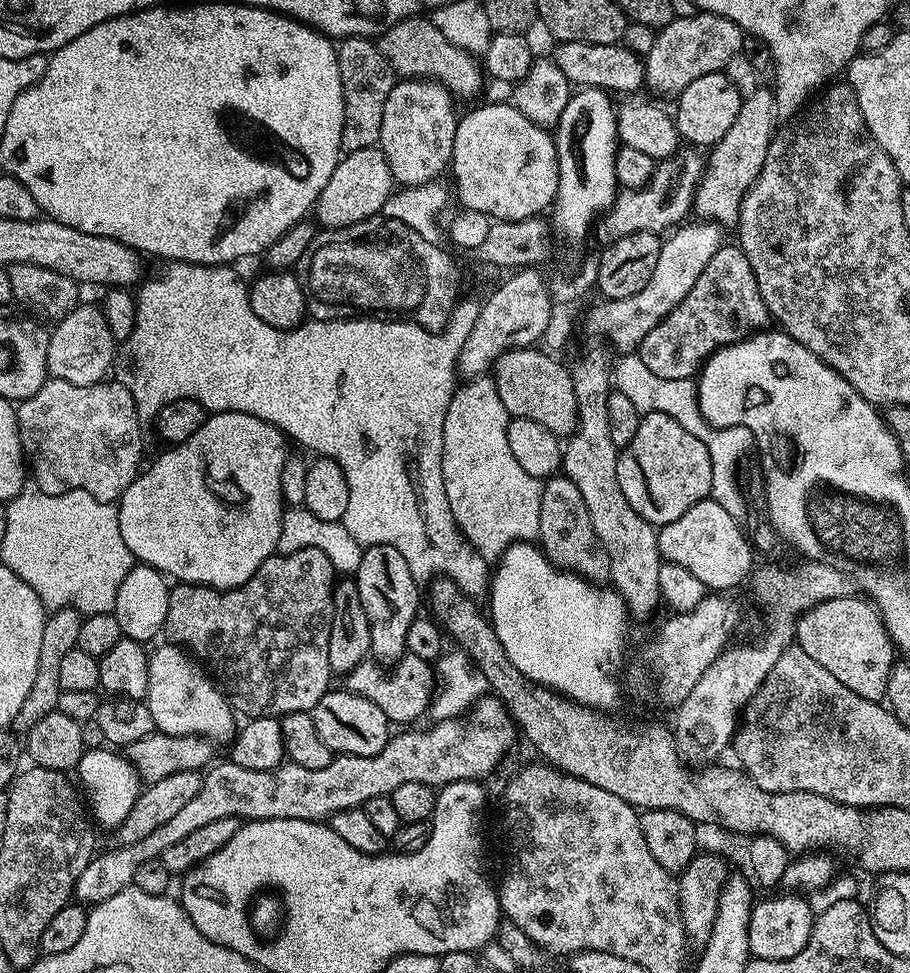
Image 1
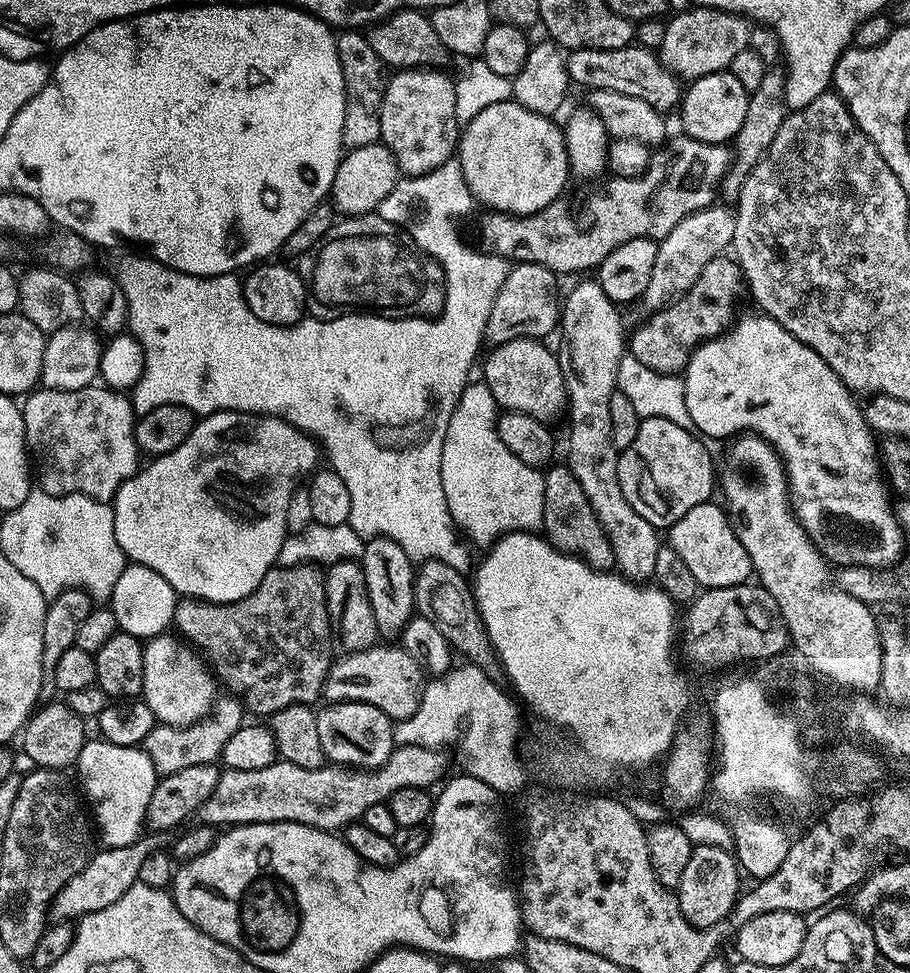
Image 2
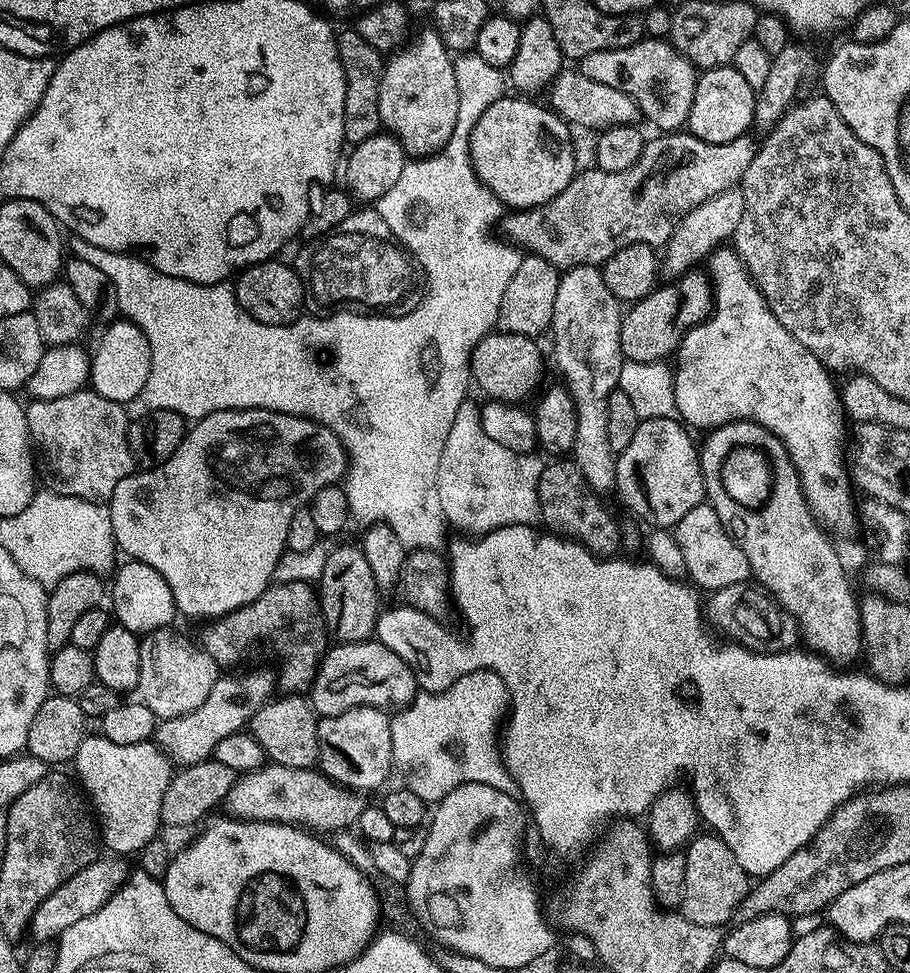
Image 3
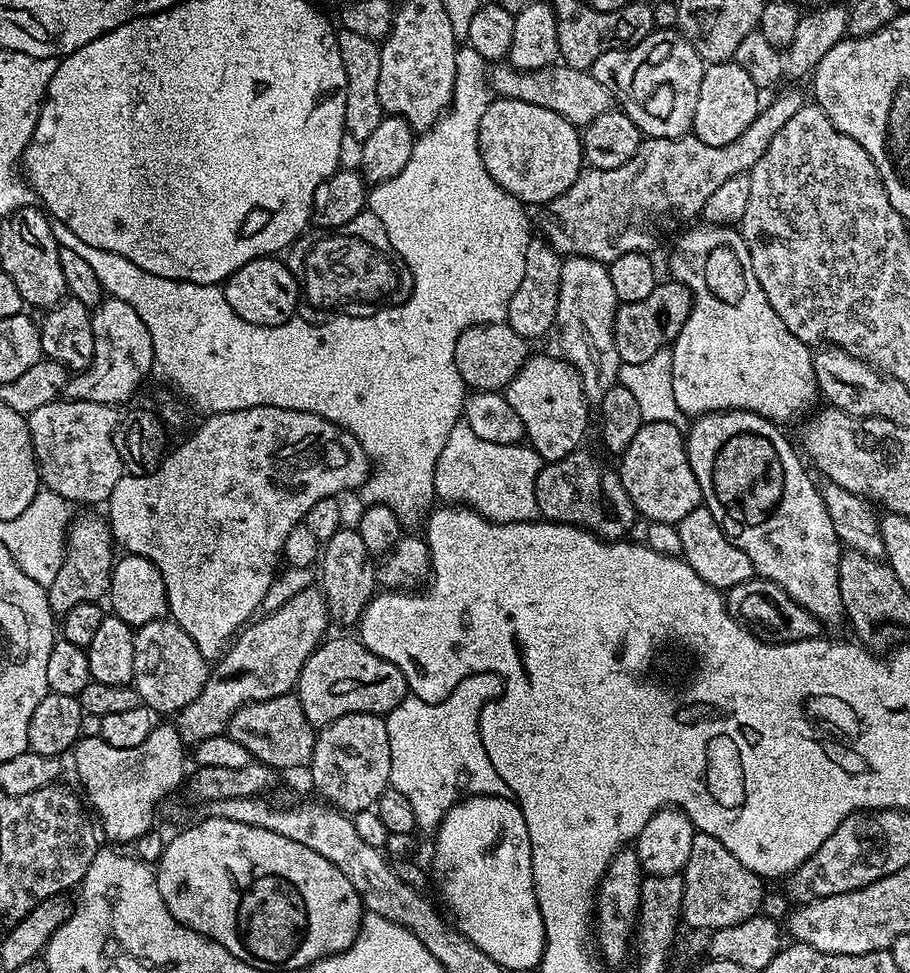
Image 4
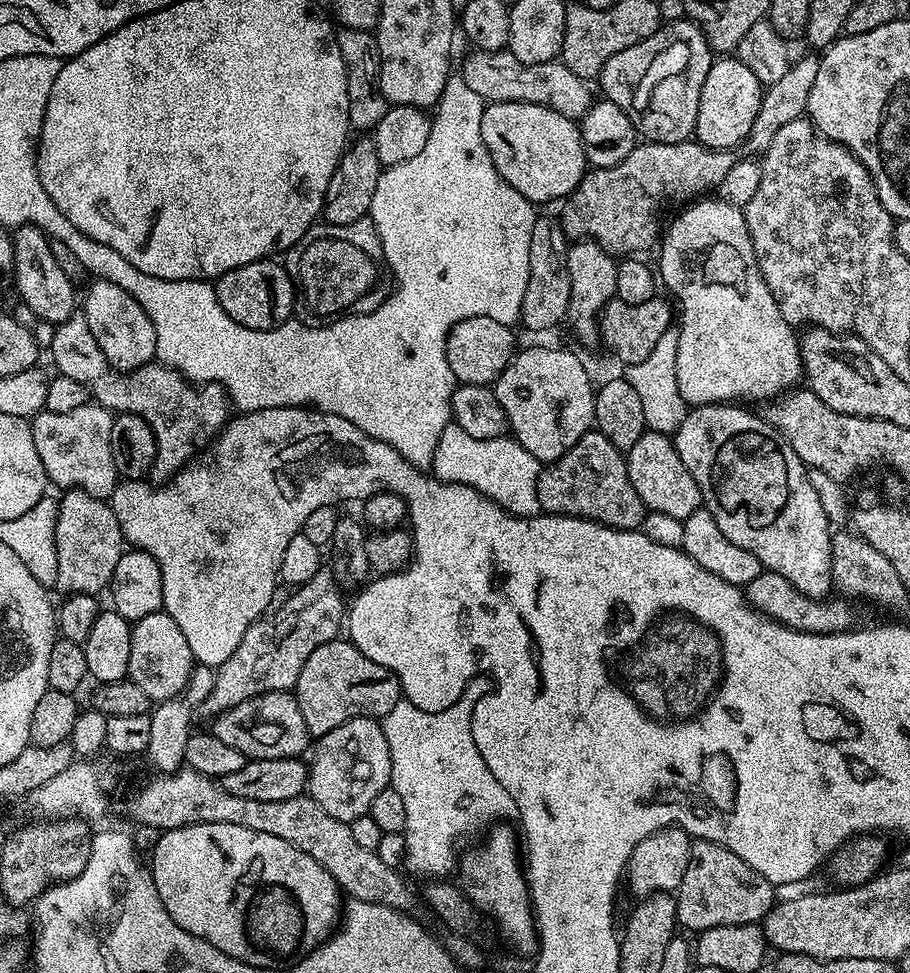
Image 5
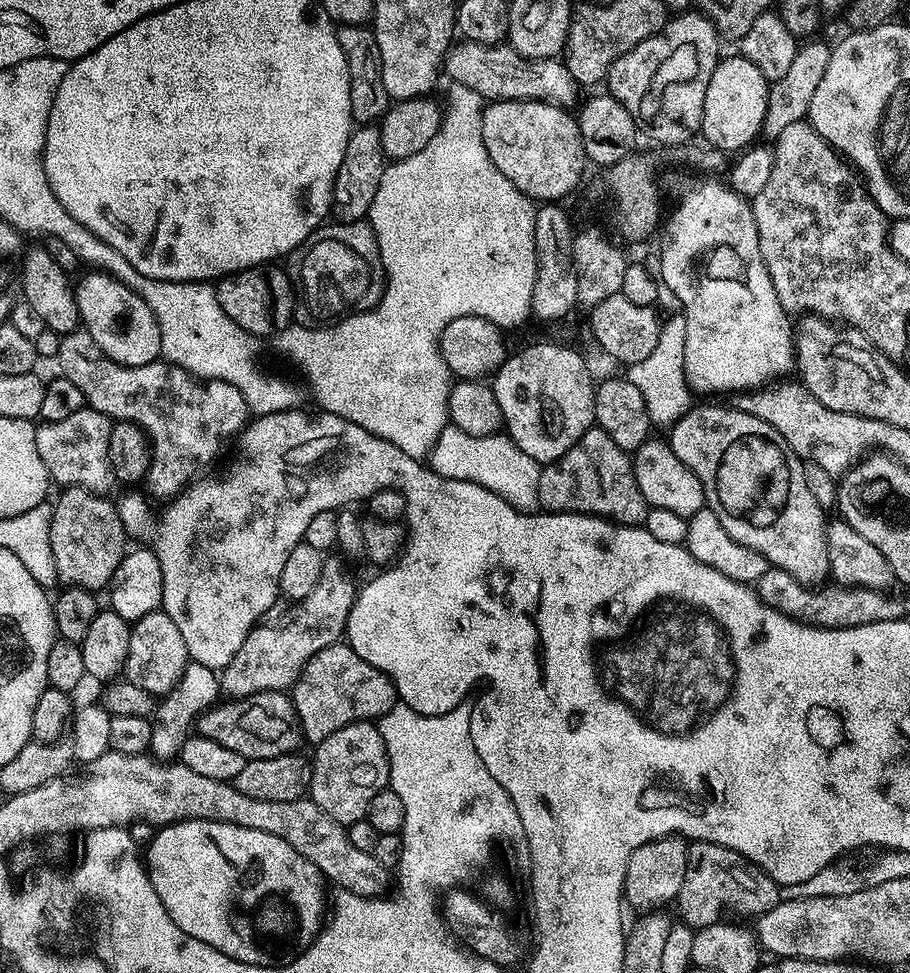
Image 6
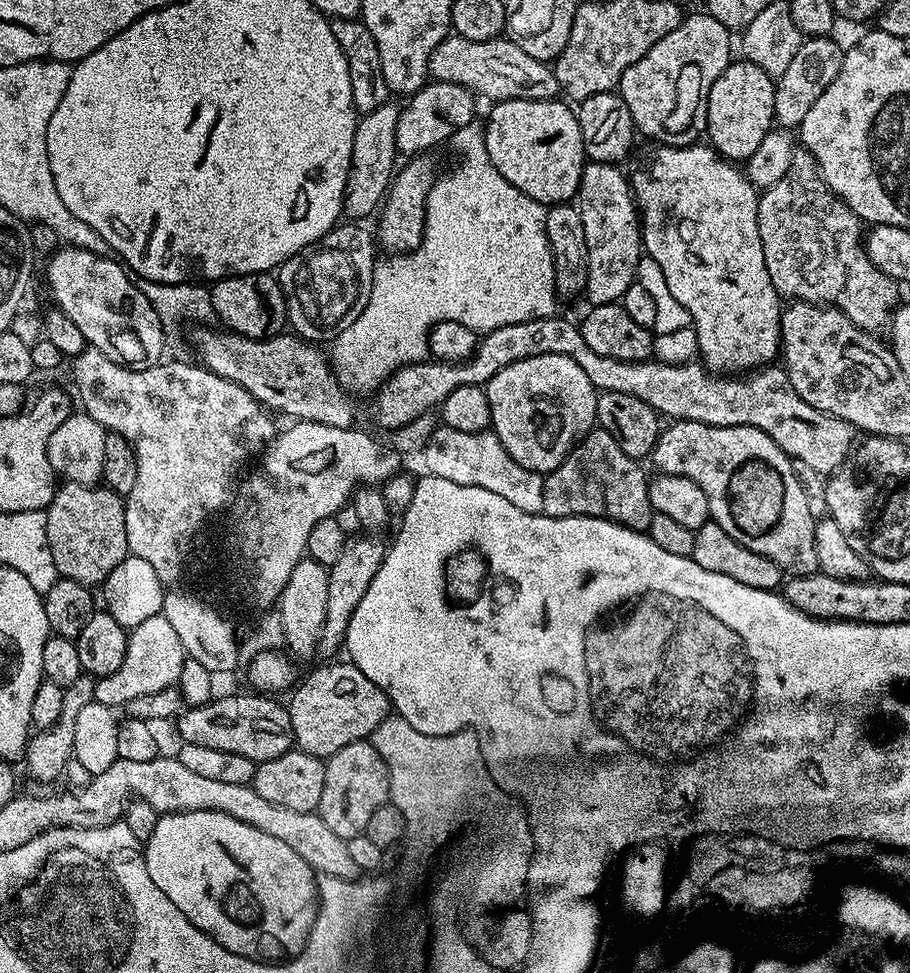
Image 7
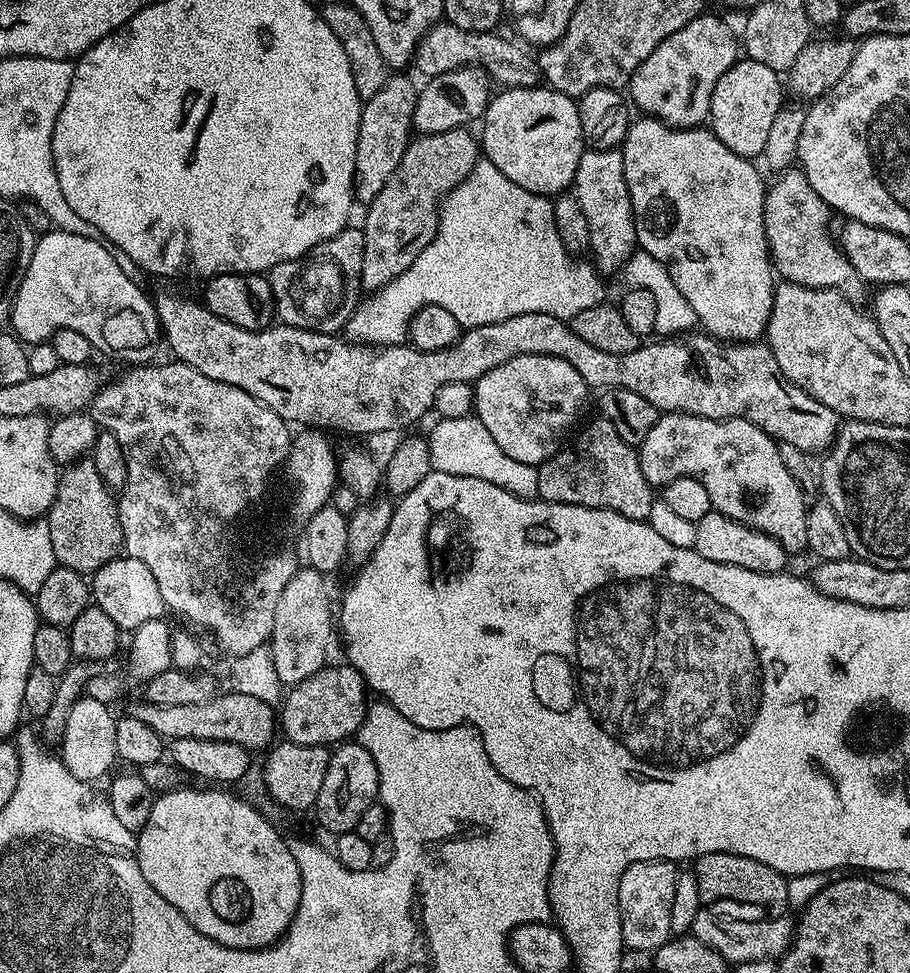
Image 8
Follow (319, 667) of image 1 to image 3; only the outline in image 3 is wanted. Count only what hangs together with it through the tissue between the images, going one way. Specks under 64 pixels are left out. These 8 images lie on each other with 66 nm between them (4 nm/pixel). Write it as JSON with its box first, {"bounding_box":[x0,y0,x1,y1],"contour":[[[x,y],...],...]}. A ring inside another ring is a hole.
{"bounding_box":[202,583,326,694],"contour":[[[273,583],[254,602],[205,623],[202,647],[221,669],[232,670],[239,665],[236,663],[247,654],[251,644],[278,638],[285,656],[280,668],[278,667],[279,691],[284,694],[304,694],[311,689],[320,660],[326,651],[326,632],[318,619],[320,615],[317,589],[311,583]]]}

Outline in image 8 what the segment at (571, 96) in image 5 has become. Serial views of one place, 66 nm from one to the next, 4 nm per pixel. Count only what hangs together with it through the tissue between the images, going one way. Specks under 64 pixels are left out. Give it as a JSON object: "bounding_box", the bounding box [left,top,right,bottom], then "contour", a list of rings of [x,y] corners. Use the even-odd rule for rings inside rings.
{"bounding_box":[414,22,538,88],"contour":[[[447,22],[433,24],[431,30],[420,40],[420,45],[416,47],[414,68],[417,68],[424,78],[431,78],[455,68],[475,66],[484,69],[495,83],[497,80],[504,88],[533,87],[538,80],[537,61],[533,57],[531,60],[519,43],[511,44],[510,41],[496,35],[492,32],[458,30],[458,26]]]}

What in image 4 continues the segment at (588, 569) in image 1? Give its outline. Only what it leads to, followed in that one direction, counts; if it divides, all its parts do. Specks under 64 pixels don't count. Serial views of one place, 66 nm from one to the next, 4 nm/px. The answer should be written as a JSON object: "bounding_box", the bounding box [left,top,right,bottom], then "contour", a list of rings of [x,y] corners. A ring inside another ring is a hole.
{"bounding_box":[536,450,638,540],"contour":[[[577,450],[566,454],[561,460],[545,463],[540,469],[536,479],[536,501],[538,513],[545,521],[553,524],[569,524],[575,528],[585,528],[587,532],[593,532],[601,540],[623,540],[629,534],[628,531],[638,521],[638,513],[634,502],[630,502],[630,494],[626,494],[626,486],[622,486],[620,473],[615,467],[603,468],[592,461],[592,456],[584,450]]]}

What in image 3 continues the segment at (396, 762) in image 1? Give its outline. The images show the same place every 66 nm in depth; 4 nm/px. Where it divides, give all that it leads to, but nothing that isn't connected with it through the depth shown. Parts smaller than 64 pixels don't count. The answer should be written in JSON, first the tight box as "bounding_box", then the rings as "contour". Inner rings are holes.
{"bounding_box":[30,762,366,942],"contour":[[[271,762],[265,763],[264,767],[257,770],[257,772],[247,772],[237,778],[230,790],[230,794],[226,794],[222,805],[223,811],[228,811],[225,813],[237,820],[295,824],[297,826],[307,826],[312,830],[322,828],[326,832],[330,831],[329,833],[335,830],[351,829],[365,807],[366,800],[361,793],[353,792],[350,788],[335,784],[329,776],[324,775],[319,770],[291,768],[290,766],[282,766]],[[97,858],[92,864],[79,870],[68,881],[62,882],[36,909],[30,925],[31,939],[36,942],[55,941],[63,932],[70,930],[74,922],[82,922],[82,918],[90,918],[94,910],[98,910],[124,884],[130,875],[129,861],[124,858]]]}

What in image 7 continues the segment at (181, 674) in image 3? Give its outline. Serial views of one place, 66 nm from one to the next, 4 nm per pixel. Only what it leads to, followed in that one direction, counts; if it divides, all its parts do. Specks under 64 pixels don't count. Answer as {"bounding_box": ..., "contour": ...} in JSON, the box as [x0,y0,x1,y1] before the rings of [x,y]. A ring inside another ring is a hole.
{"bounding_box":[93,613,186,708],"contour":[[[163,613],[152,615],[129,629],[126,658],[112,675],[99,677],[93,683],[93,701],[111,708],[123,707],[127,697],[152,694],[157,690],[173,687],[180,679],[186,653],[174,626],[167,622]]]}

